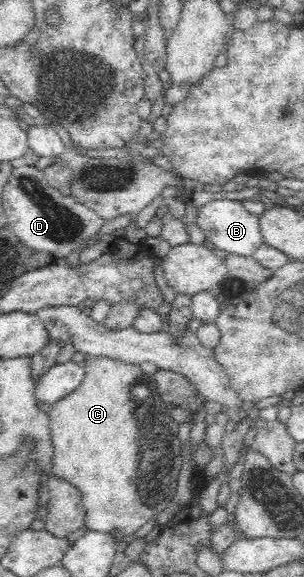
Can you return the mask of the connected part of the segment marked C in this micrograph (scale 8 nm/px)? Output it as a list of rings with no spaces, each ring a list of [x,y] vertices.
[[[87,356],[82,364],[85,379],[77,389],[51,404],[48,411],[53,457],[50,472],[71,482],[79,491],[85,510],[85,528],[108,533],[117,540],[133,535],[145,523],[155,519],[173,499],[182,459],[178,456],[181,442],[177,438],[178,423],[167,413],[158,397],[155,379],[145,375],[137,364]]]

